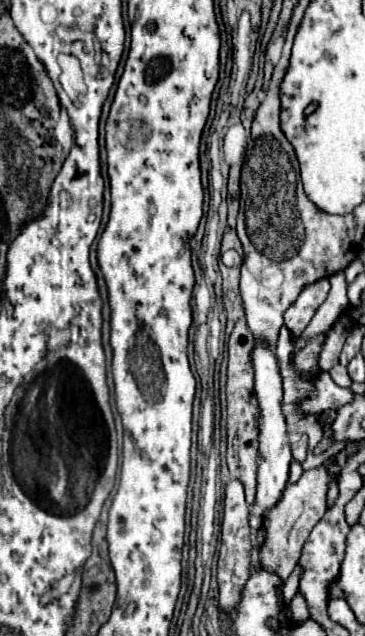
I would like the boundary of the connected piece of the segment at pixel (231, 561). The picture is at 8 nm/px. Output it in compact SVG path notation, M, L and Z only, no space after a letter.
M231 479L225 489L225 505L223 505L223 523L221 523L221 551L219 551L219 605L221 609L233 611L241 599L241 591L245 581L249 579L249 567L253 559L253 543L249 529L249 505L245 501L245 487L239 479Z

